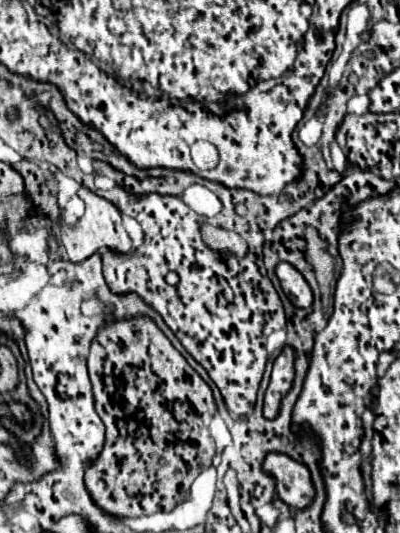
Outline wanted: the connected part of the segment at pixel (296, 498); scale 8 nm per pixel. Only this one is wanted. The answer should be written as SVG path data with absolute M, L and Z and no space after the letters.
M269 453L263 461L263 471L275 479L277 495L289 507L303 509L311 503L315 489L311 487L311 475L303 463L297 463L283 453Z

